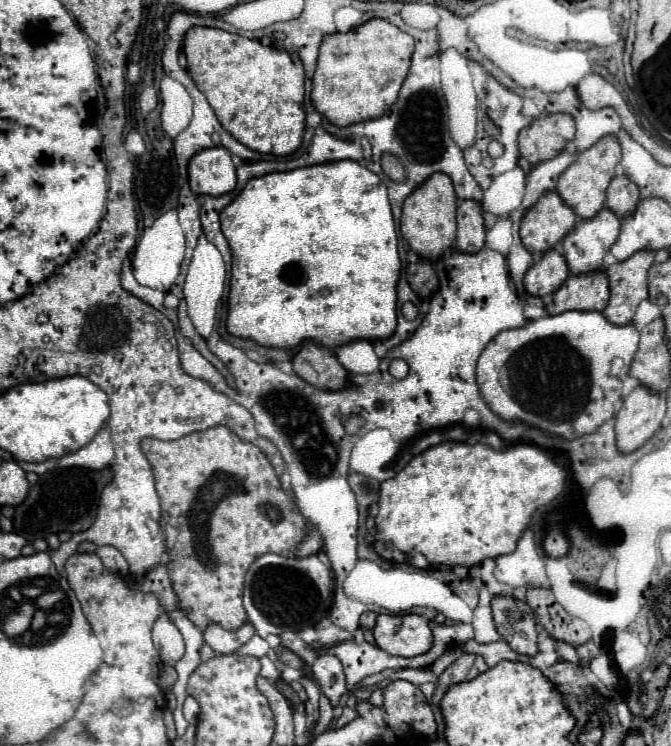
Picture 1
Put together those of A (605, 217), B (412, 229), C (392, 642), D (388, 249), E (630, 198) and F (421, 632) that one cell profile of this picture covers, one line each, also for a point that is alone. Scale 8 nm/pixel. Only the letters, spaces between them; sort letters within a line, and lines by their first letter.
A
B
C F
D
E

